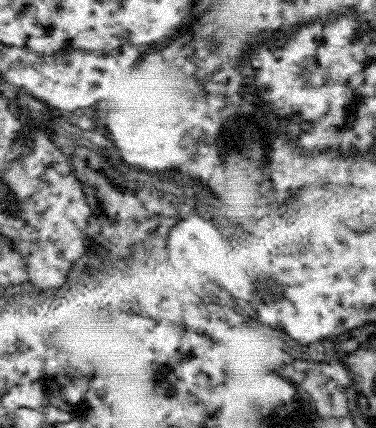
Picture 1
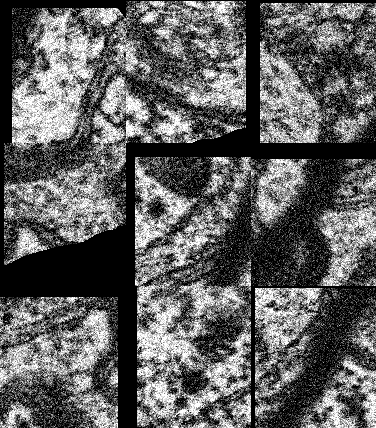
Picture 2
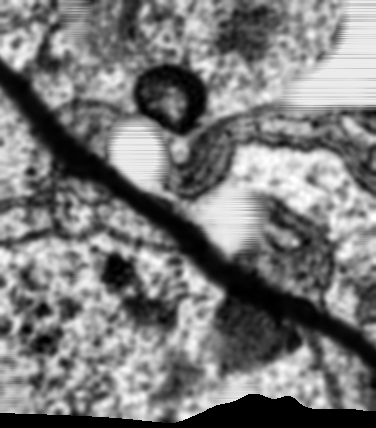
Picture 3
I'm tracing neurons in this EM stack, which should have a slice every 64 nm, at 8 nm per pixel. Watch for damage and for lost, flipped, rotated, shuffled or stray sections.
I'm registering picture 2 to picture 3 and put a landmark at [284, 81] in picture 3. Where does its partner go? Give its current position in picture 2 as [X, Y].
[28, 370]

